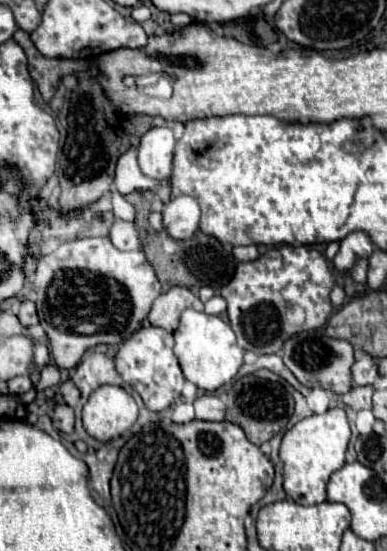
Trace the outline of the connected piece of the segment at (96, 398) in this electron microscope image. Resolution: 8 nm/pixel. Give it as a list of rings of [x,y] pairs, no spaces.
[[[101,386],[83,406],[83,426],[99,442],[119,438],[137,420],[137,404],[121,386]]]

